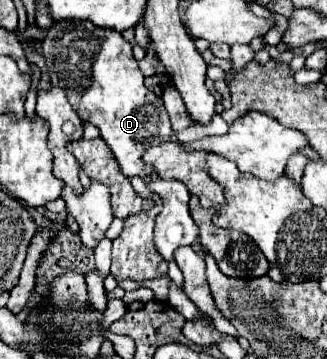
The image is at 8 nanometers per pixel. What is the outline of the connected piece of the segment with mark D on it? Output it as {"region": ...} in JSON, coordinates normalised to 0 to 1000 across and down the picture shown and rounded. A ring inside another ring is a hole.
{"region":[[[162,61],[125,123],[156,228],[205,256],[211,290],[248,334],[303,357],[376,485],[388,496],[456,496],[468,474],[431,435],[468,401],[498,396],[474,368],[511,368],[511,384],[523,384],[529,362],[498,279],[437,234],[443,212],[407,162],[407,128],[370,89],[321,84],[278,61]]]}

